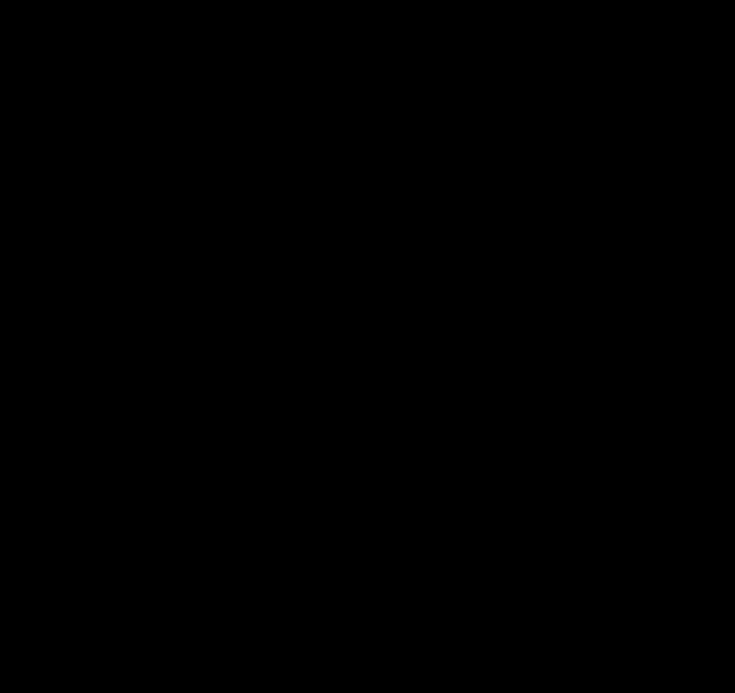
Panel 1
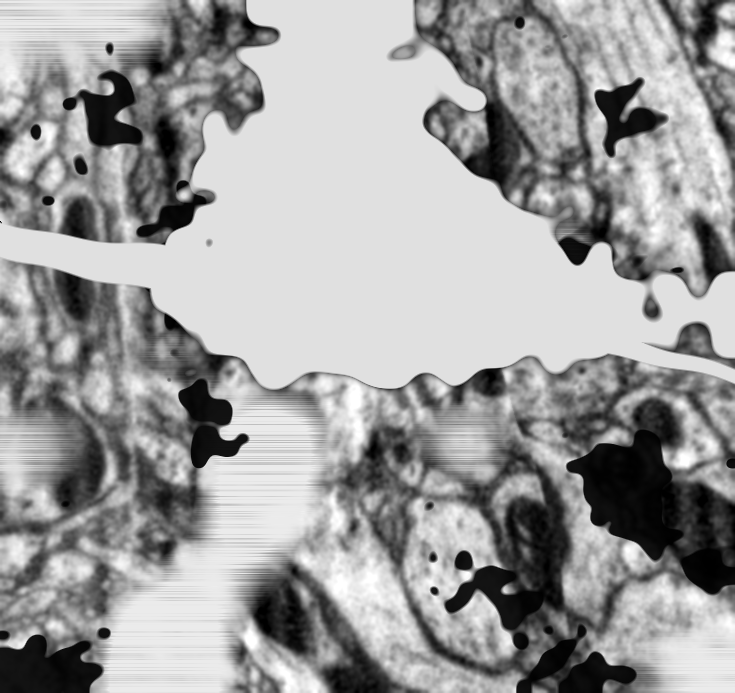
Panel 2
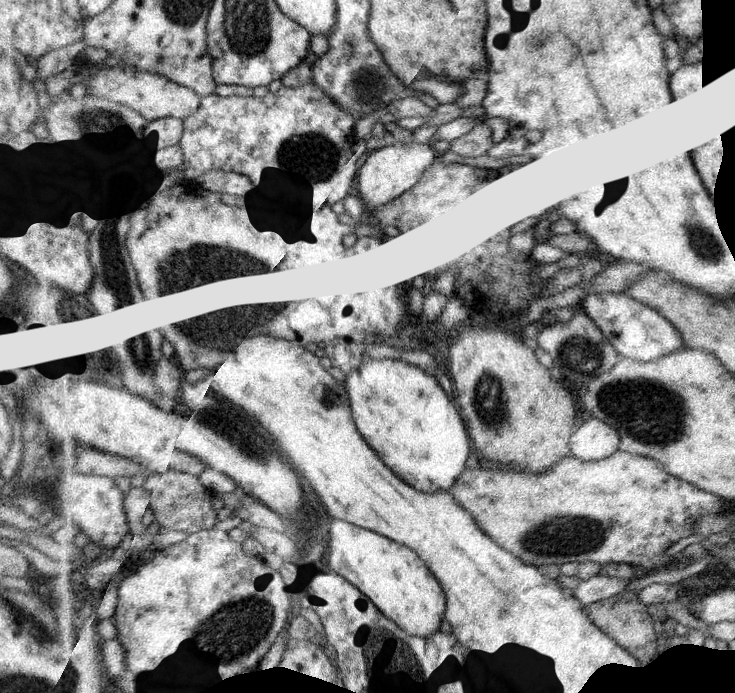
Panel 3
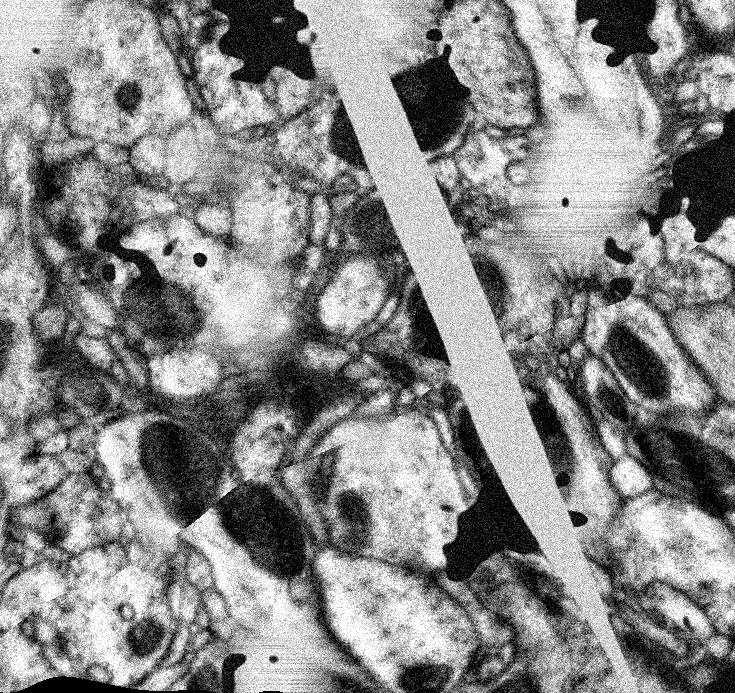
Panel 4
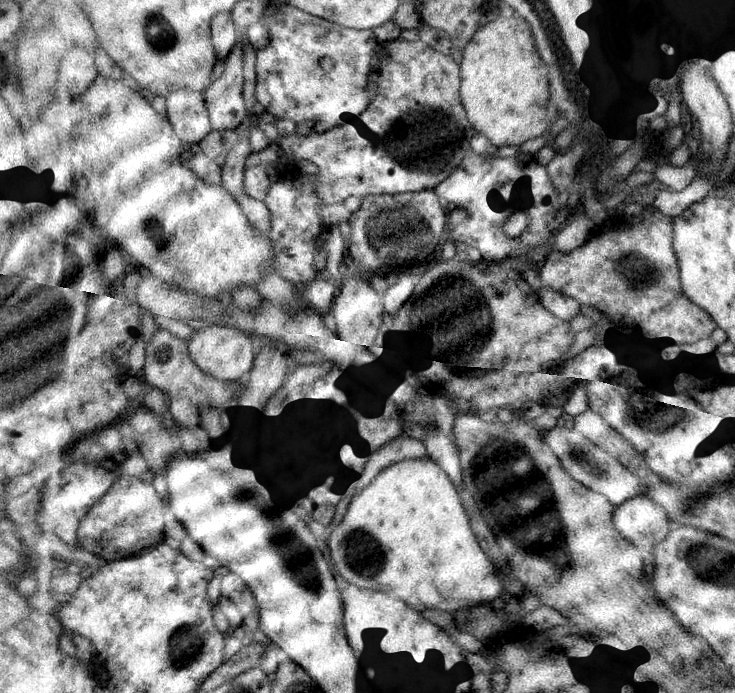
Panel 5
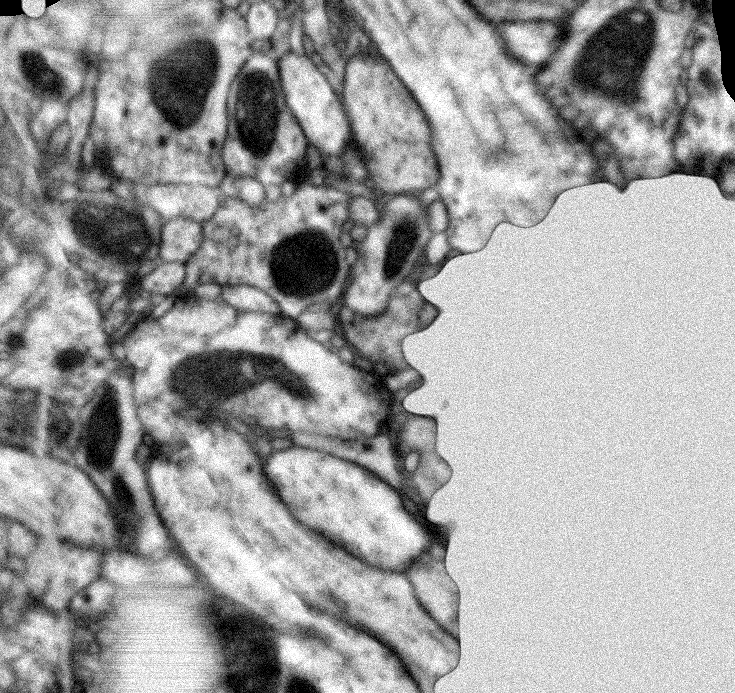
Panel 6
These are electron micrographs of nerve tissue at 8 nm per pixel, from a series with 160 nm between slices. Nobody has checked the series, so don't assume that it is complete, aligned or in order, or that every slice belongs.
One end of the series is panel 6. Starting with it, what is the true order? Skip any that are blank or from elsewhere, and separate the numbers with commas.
6, 3, 2, 4, 5

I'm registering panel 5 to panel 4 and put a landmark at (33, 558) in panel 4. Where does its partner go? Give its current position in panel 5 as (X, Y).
(84, 564)

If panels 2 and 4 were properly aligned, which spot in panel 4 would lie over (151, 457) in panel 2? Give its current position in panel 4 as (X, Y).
(43, 313)

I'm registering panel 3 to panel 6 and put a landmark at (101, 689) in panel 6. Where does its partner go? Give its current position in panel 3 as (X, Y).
(104, 573)

